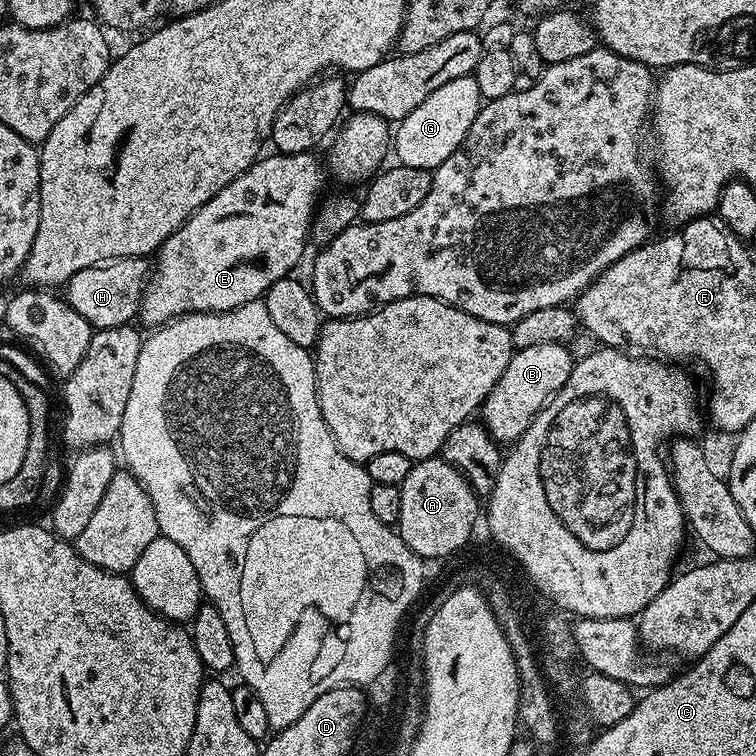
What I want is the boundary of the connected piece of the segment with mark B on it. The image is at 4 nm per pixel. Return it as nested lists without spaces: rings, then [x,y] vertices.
[[[567,343],[515,349],[506,370],[502,370],[502,378],[494,382],[494,390],[490,390],[478,409],[479,419],[487,428],[489,436],[504,446],[516,441],[528,429],[530,422],[534,422],[544,405],[554,398],[554,394],[566,386],[573,363],[573,349]]]

